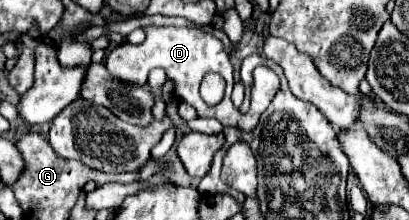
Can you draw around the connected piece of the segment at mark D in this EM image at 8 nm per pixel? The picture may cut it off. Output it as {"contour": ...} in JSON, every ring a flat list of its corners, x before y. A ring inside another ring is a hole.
{"contour":[[143,27,145,31,145,41,141,45,131,45,127,42,120,44,107,55,105,65,111,71,111,75,115,75,121,81,127,83,135,83,135,85,143,85,147,83,147,75,153,67,163,67,165,73,175,79,175,95,183,101,187,101,189,105,195,107,199,117,215,117,219,119,223,125,235,125,239,121,239,111,235,109,233,101,231,101,231,89,233,89,233,65,229,61,229,55,223,49,223,43,219,39,215,39,213,35,207,35,198,28,175,28,175,27],[209,71,217,71,221,73,221,77,227,81,225,87,225,97,219,105,209,107,201,95,199,95,199,83,203,79,205,73]]}

